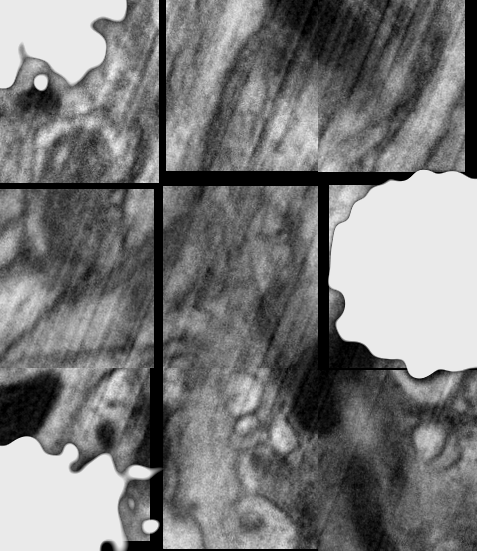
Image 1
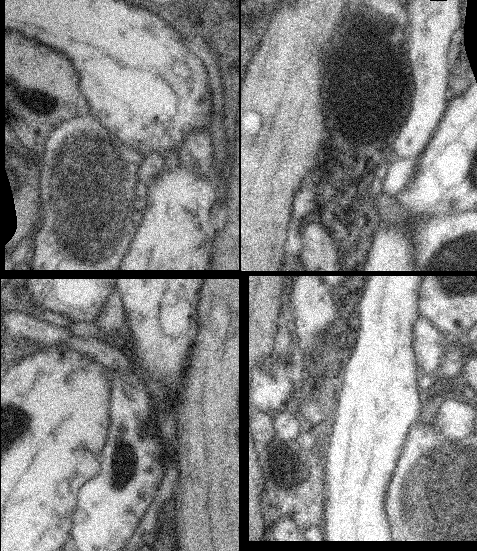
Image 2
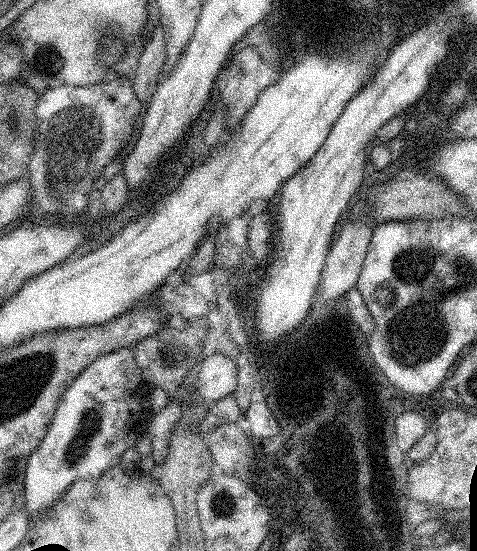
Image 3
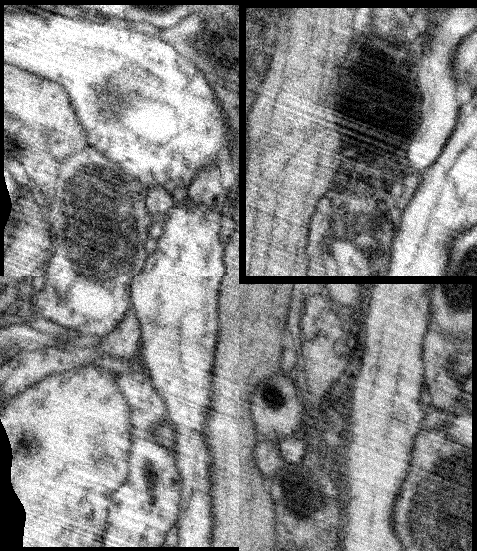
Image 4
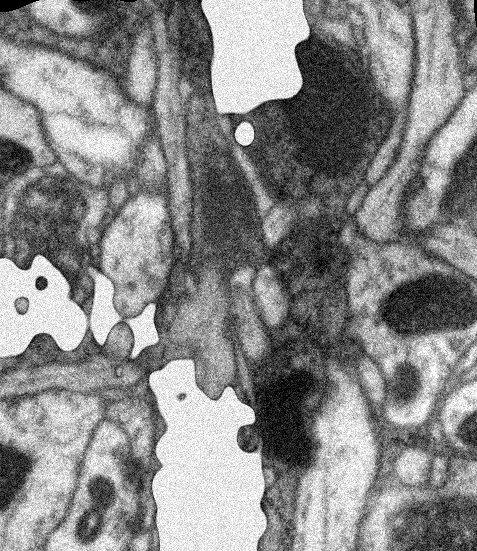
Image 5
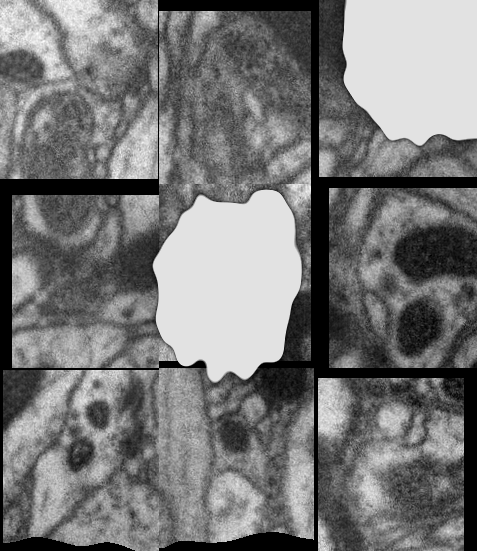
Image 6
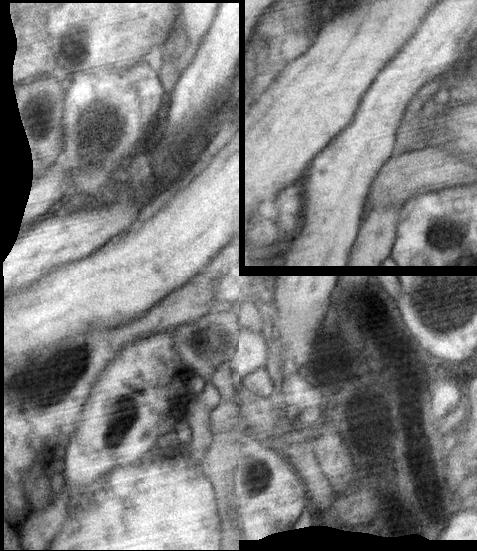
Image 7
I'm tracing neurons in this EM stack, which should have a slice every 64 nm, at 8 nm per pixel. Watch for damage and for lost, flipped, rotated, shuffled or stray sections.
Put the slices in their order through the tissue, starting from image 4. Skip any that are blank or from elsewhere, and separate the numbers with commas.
4, 2, 5, 6, 1, 3, 7

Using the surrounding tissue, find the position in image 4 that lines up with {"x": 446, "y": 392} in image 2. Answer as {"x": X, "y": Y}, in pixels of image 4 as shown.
{"x": 452, "y": 406}

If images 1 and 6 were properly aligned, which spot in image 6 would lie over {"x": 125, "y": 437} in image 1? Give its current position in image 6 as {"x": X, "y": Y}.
{"x": 113, "y": 417}

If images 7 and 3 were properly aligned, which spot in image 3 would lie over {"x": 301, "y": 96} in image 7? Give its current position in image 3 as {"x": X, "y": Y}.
{"x": 272, "y": 123}

